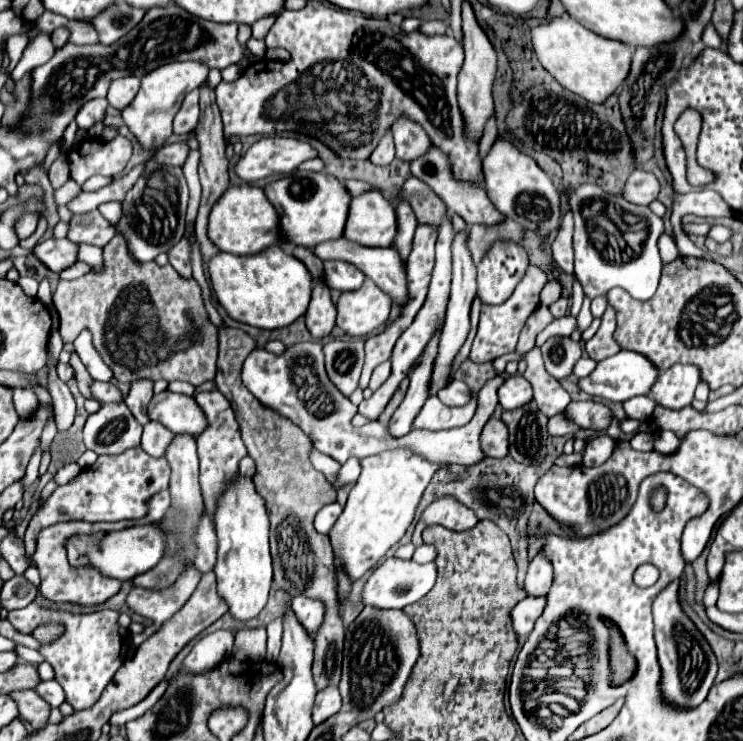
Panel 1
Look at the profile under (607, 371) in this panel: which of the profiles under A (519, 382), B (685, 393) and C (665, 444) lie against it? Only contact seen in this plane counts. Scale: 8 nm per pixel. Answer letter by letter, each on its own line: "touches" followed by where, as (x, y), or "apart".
A: apart
B: touches (653, 382)
C: apart

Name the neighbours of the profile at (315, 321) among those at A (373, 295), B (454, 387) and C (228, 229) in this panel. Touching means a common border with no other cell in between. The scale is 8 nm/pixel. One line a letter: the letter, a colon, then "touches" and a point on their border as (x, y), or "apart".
A: touches (335, 317)
B: apart
C: apart

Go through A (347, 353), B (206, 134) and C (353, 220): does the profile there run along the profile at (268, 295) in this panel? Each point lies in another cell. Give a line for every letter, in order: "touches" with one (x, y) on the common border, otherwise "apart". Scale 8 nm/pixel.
A: apart
B: touches (212, 255)
C: apart

